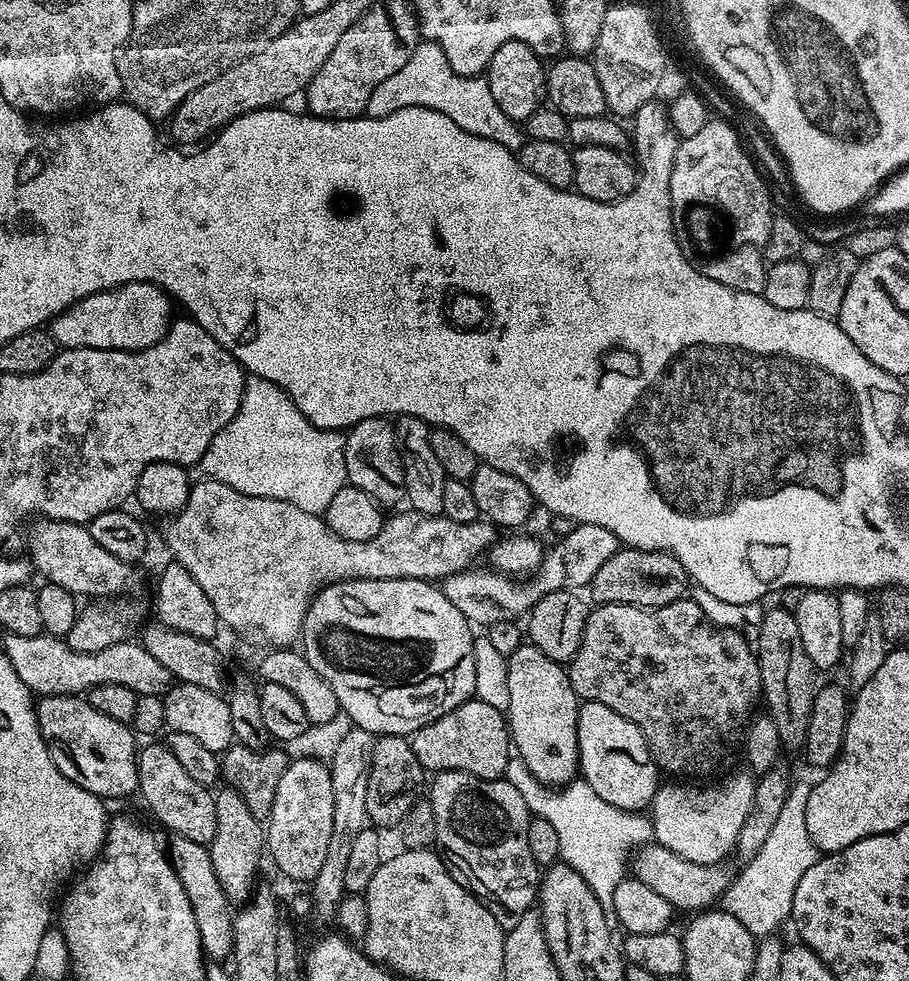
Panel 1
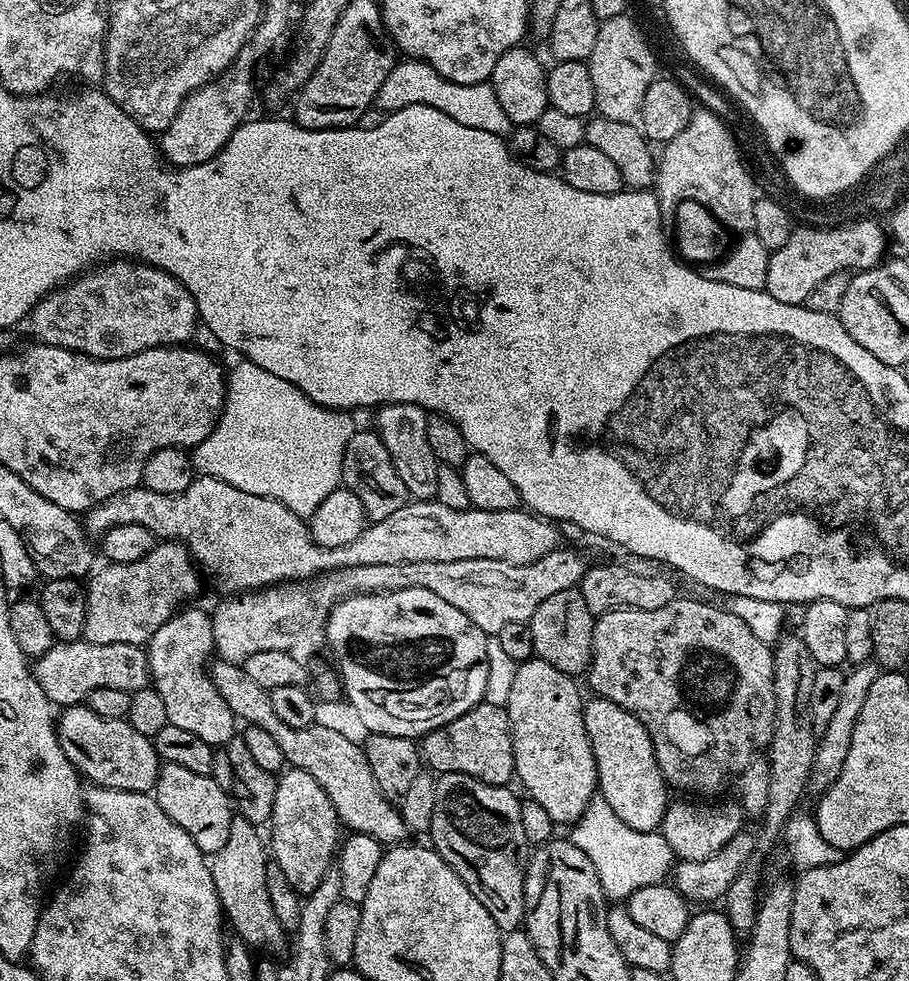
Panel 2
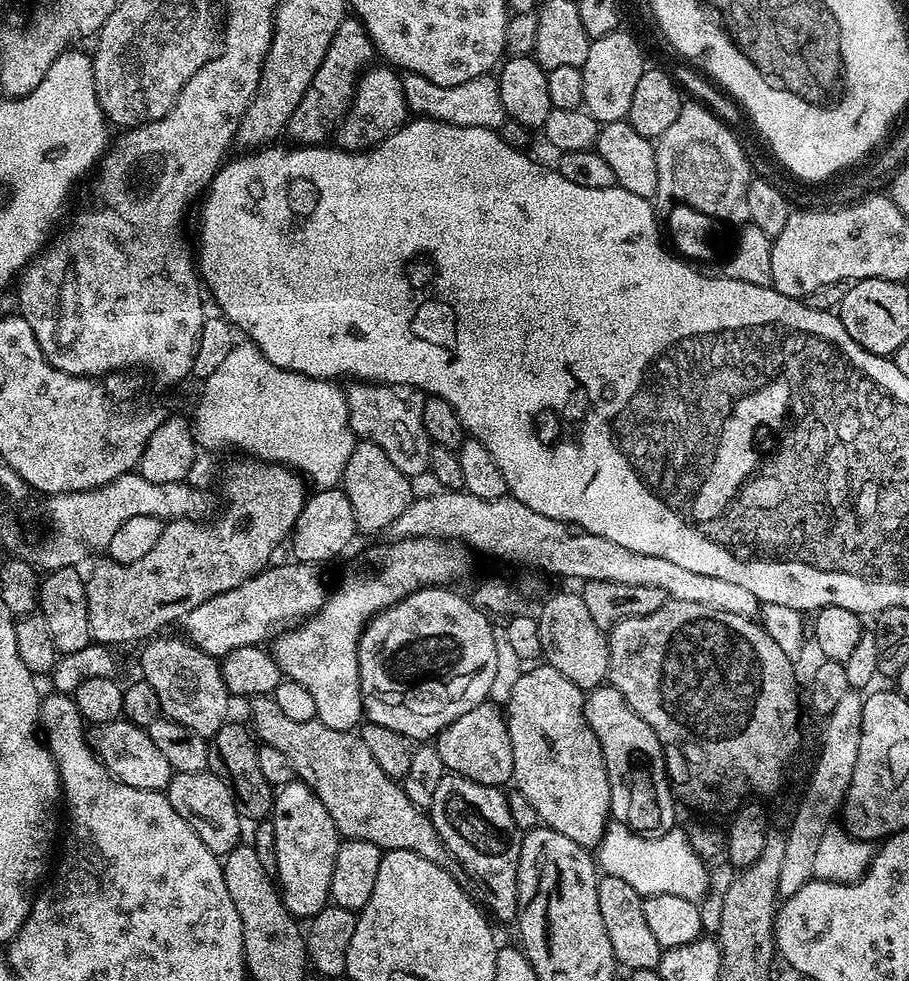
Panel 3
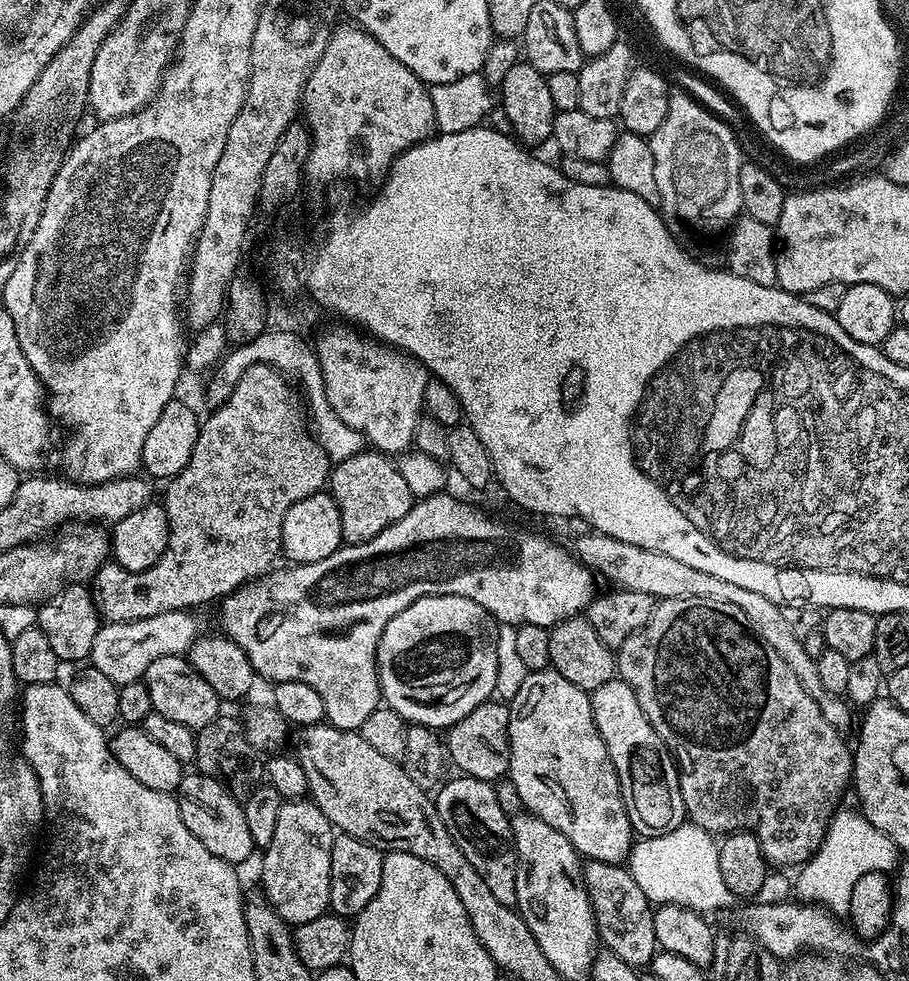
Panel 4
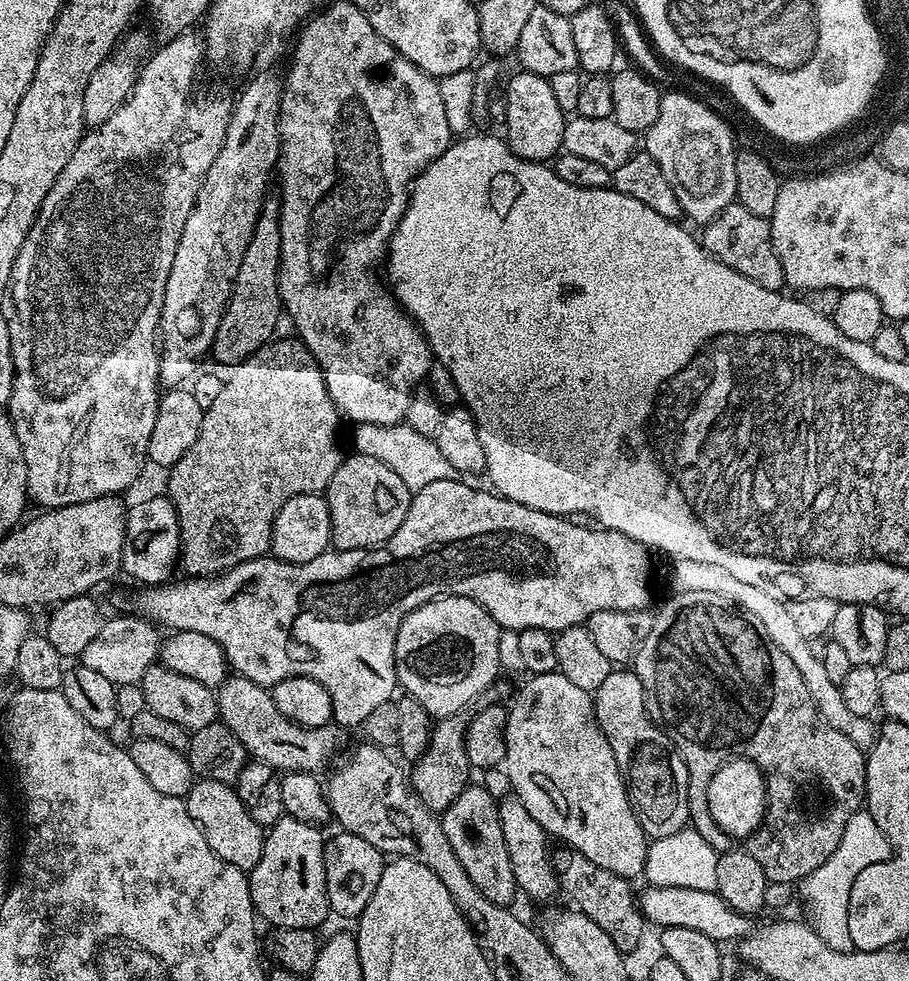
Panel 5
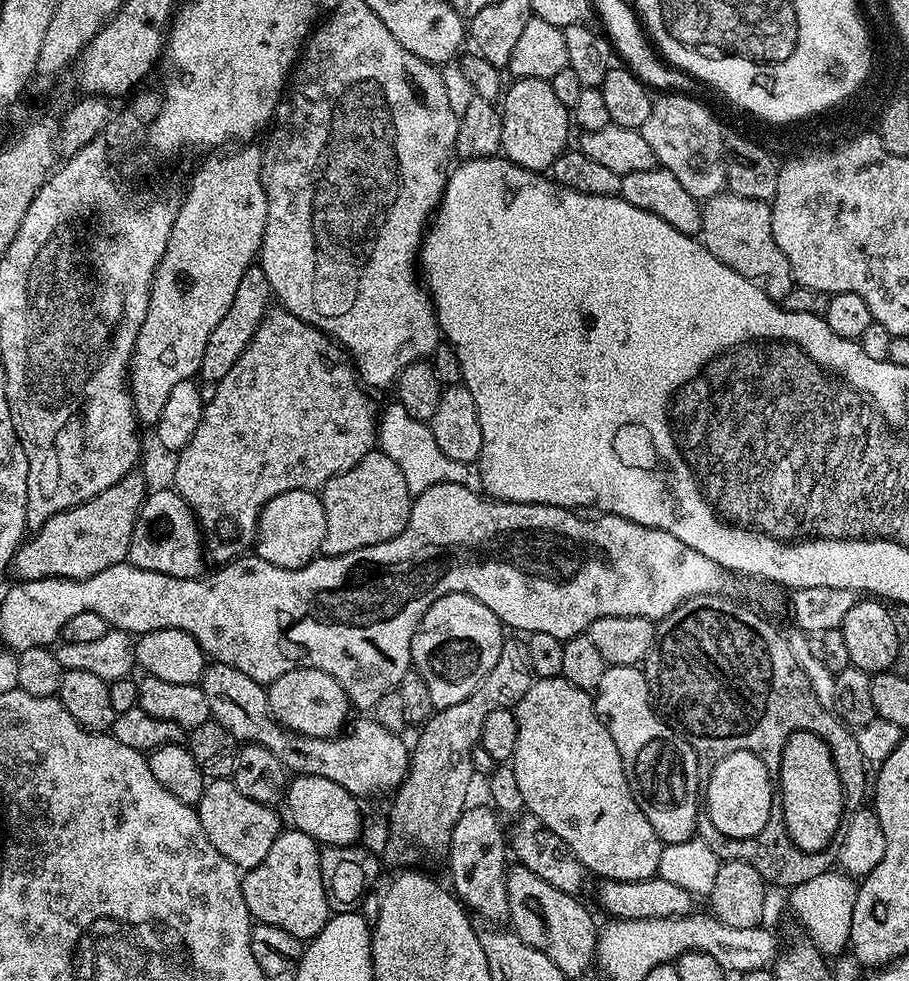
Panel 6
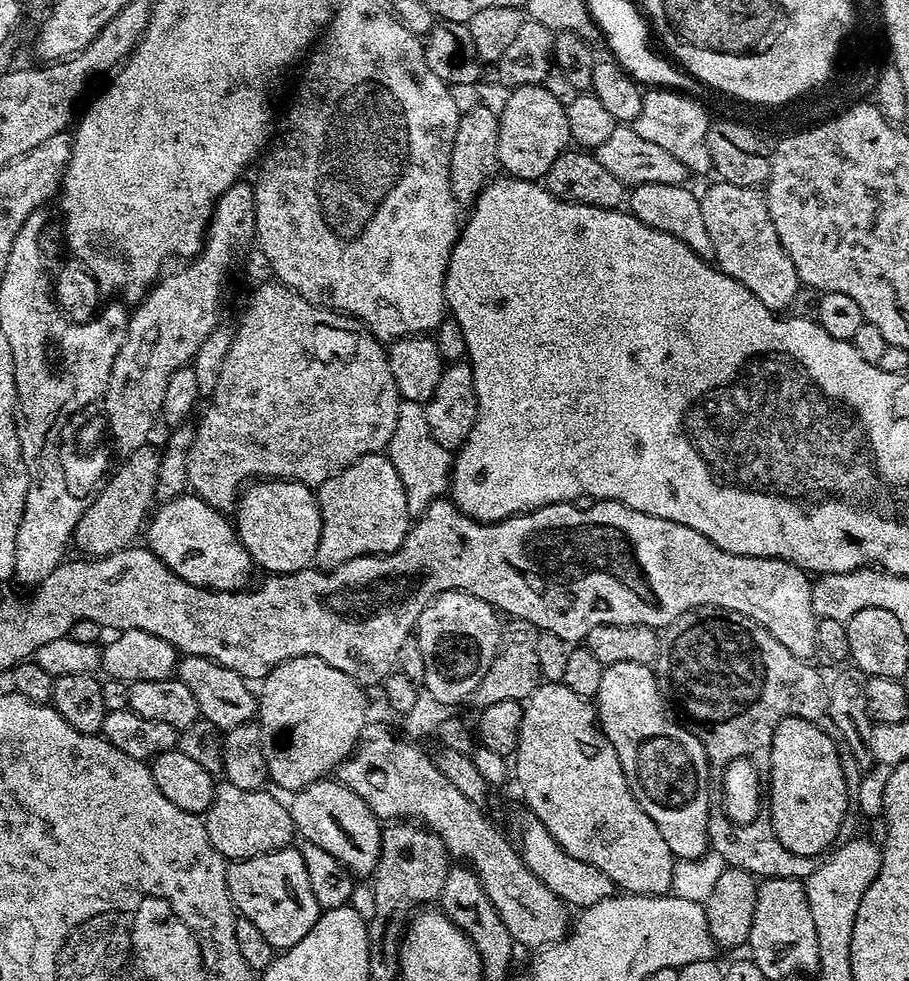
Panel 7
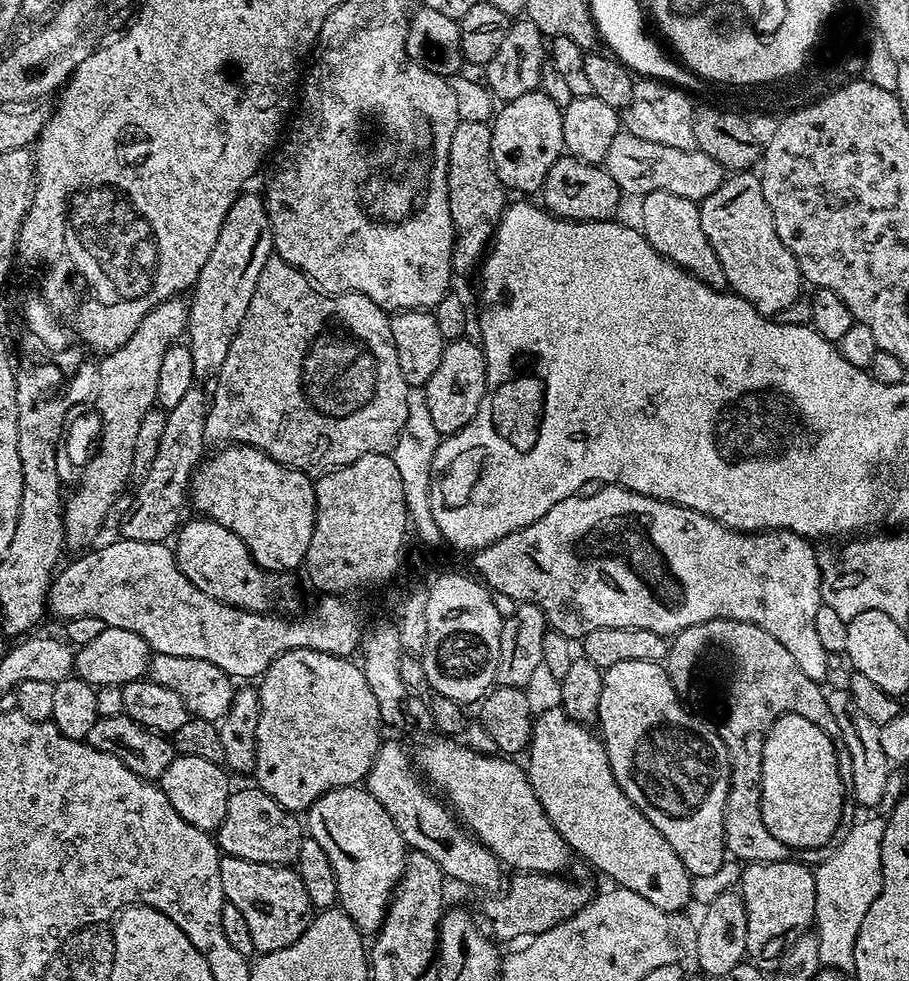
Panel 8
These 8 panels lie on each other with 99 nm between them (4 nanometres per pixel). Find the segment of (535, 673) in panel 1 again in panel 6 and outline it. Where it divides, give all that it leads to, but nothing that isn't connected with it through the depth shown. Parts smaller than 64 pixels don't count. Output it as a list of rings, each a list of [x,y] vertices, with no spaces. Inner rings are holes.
[[[546,676],[533,680],[530,690],[516,703],[518,742],[510,761],[524,807],[562,838],[573,855],[589,873],[605,880],[649,880],[660,870],[664,844],[650,826],[650,818],[642,814],[622,766],[622,754],[610,738],[610,730],[600,721],[593,697],[585,689],[574,686],[563,676]]]

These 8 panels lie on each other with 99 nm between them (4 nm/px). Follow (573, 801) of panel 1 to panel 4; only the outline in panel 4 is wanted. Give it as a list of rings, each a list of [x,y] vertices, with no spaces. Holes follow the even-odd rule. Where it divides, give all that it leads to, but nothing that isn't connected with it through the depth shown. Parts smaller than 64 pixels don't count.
[[[685,822],[670,830],[670,834],[635,841],[626,864],[634,882],[638,882],[642,894],[646,894],[653,905],[677,904],[709,914],[715,908],[728,908],[734,902],[734,895],[718,867],[719,853],[720,846],[713,833],[702,830],[702,826],[697,824]]]

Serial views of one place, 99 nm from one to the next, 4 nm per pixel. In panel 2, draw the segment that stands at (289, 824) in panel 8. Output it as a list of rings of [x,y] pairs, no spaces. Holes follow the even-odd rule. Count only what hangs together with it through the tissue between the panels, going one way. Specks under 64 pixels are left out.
[[[161,763],[154,789],[158,806],[162,806],[166,818],[170,818],[170,822],[178,822],[178,826],[194,838],[194,846],[206,854],[222,850],[226,838],[230,838],[234,819],[234,805],[229,793],[225,785],[221,781],[219,784],[216,779],[215,775],[194,774],[194,770],[186,770],[186,766]]]

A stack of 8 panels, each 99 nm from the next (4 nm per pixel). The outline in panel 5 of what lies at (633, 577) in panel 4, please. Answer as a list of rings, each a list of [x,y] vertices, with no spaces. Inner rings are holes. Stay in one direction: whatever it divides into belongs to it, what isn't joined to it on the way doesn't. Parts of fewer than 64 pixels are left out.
[[[682,558],[681,560],[673,559],[671,564],[672,584],[676,592],[699,590],[699,592],[709,594],[722,594],[734,601],[738,607],[745,608],[747,612],[754,614],[754,618],[760,623],[761,630],[768,635],[770,642],[774,642],[774,646],[778,646],[778,650],[782,650],[782,654],[786,654],[786,658],[790,658],[790,662],[798,666],[798,674],[802,674],[802,682],[806,682],[806,690],[810,690],[810,698],[822,719],[830,726],[834,726],[838,734],[846,734],[846,738],[850,738],[854,746],[865,750],[872,747],[878,731],[877,721],[870,716],[852,713],[846,707],[846,702],[842,702],[839,684],[830,682],[822,662],[813,659],[809,652],[808,639],[799,632],[797,624],[790,619],[790,610],[785,601],[774,594],[766,594],[766,590],[761,590],[759,586],[734,578],[734,574],[728,573],[723,566],[714,566],[711,562],[694,562],[691,558]]]

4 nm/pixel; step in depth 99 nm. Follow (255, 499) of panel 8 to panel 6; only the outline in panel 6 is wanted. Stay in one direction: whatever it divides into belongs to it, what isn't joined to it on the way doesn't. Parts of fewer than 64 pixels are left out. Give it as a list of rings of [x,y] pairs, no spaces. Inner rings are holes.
[[[307,488],[278,494],[266,502],[256,524],[255,555],[283,568],[301,568],[321,555],[320,547],[326,534],[324,503],[315,491]]]

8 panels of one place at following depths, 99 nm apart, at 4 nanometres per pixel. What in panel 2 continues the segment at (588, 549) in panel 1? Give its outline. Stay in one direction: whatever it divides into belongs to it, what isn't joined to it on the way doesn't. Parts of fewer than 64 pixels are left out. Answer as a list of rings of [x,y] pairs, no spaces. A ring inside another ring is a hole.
[[[568,546],[538,558],[529,564],[498,562],[494,558],[462,558],[462,562],[406,562],[390,566],[350,566],[322,572],[310,586],[289,582],[271,588],[229,595],[217,606],[212,616],[216,639],[215,655],[231,664],[243,665],[250,654],[262,650],[292,652],[307,636],[323,629],[332,607],[347,596],[367,596],[370,592],[393,592],[407,588],[430,590],[457,610],[462,610],[478,630],[495,634],[510,622],[527,624],[534,610],[558,594],[579,585],[584,577],[586,563]]]

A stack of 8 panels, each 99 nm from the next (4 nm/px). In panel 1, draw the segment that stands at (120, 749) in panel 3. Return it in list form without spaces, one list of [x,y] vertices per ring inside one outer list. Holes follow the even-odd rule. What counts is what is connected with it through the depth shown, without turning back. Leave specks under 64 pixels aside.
[[[83,695],[78,696],[42,696],[36,704],[36,717],[39,720],[40,733],[54,758],[54,766],[70,778],[70,782],[78,782],[82,790],[90,790],[95,796],[105,801],[120,800],[137,791],[138,782],[138,737],[129,725],[118,722],[114,718],[106,718],[102,710],[94,710]]]

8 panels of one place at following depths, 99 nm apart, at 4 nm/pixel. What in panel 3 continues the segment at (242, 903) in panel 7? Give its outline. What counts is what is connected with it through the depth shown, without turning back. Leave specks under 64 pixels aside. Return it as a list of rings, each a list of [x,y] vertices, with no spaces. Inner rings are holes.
[[[293,779],[275,793],[270,823],[276,843],[274,876],[286,910],[297,918],[316,916],[329,907],[334,858],[342,839],[334,826],[334,818],[330,818],[326,806],[322,806],[318,794],[314,794],[310,786]]]

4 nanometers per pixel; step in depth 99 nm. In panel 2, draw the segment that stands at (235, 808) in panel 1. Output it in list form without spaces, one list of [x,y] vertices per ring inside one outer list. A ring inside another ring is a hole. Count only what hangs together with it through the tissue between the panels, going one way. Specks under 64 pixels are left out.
[[[233,819],[230,838],[222,850],[211,853],[210,867],[214,878],[214,890],[218,890],[220,905],[224,907],[227,923],[237,937],[249,949],[261,948],[264,952],[280,952],[284,948],[286,933],[266,890],[266,870],[270,867],[270,856],[266,851],[266,840],[260,837],[261,829],[249,820]]]

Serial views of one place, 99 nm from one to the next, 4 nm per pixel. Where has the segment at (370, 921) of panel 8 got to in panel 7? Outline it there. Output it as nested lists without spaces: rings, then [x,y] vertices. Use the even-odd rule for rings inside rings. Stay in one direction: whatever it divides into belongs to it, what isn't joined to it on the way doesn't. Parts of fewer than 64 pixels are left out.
[[[339,779],[316,780],[310,786],[301,788],[291,797],[290,811],[297,833],[303,839],[314,842],[314,846],[322,846],[322,850],[334,854],[334,858],[338,858],[338,862],[346,865],[349,872],[357,877],[364,875],[367,877],[376,871],[376,863],[380,860],[382,821],[374,815],[366,802],[362,802],[362,798],[358,798],[358,794],[354,794],[354,790],[350,790],[345,784],[340,783]]]

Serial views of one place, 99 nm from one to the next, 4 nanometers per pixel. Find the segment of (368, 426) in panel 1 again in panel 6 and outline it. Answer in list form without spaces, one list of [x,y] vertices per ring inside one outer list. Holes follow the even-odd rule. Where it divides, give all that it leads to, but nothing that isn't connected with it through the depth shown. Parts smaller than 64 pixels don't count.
[[[367,452],[350,470],[325,482],[319,498],[324,503],[326,534],[320,547],[326,556],[345,556],[397,536],[406,526],[413,493],[408,491],[402,470],[384,452]]]

